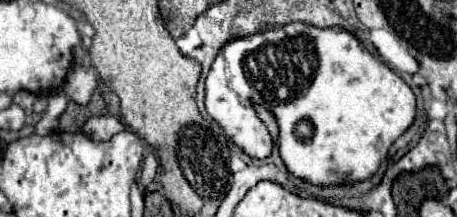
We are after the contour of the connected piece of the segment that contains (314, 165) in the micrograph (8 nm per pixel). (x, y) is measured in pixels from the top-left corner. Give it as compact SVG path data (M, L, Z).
M286 23L274 29L266 29L266 31L258 31L252 35L246 35L244 39L232 39L232 43L226 43L220 49L220 55L216 55L214 63L212 63L212 71L206 77L206 111L208 115L224 129L224 133L238 145L242 147L250 157L266 157L270 153L270 133L266 129L266 125L260 121L260 117L254 111L254 105L262 105L264 109L268 109L280 127L280 157L286 163L288 171L294 173L296 177L310 181L312 185L334 185L334 183L356 183L356 181L364 181L368 177L372 177L382 159L388 153L388 147L412 125L414 115L416 115L416 97L412 93L412 89L390 69L386 67L380 59L376 59L372 53L368 53L368 49L348 31L344 31L342 27L330 27L330 29L318 29L306 23Z

